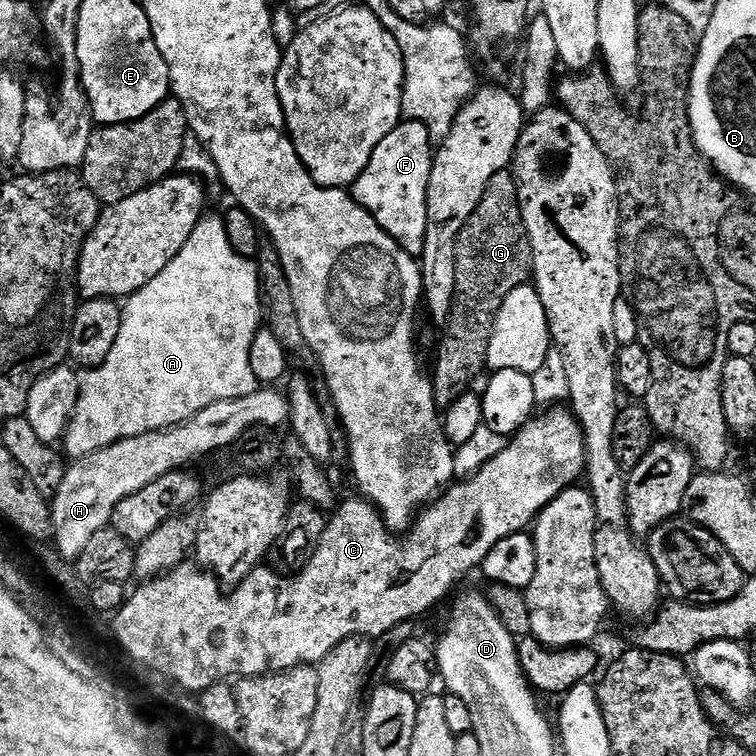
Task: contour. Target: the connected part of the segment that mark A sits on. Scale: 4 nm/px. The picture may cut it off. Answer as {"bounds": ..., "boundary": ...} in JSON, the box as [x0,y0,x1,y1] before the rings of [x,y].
{"bounds":[62,214,258,458],"boundary":[[[208,214],[199,220],[194,226],[194,234],[190,234],[190,238],[186,238],[186,246],[182,246],[182,250],[178,250],[178,254],[168,263],[166,270],[162,270],[162,274],[158,274],[150,282],[146,282],[146,286],[142,286],[123,301],[120,313],[122,326],[118,330],[118,342],[114,342],[114,350],[110,350],[104,364],[83,373],[84,381],[80,384],[80,392],[78,388],[72,421],[69,422],[68,431],[62,437],[62,445],[64,444],[65,448],[63,451],[69,457],[72,455],[72,458],[89,456],[128,438],[138,438],[147,432],[162,432],[166,428],[174,427],[175,424],[186,422],[190,418],[194,418],[194,414],[198,414],[198,410],[206,410],[206,406],[214,406],[214,402],[246,398],[246,394],[257,391],[258,383],[254,371],[250,368],[250,350],[246,343],[246,336],[244,340],[243,320],[244,280],[255,281],[257,276],[257,265],[249,257],[238,255],[230,246],[230,238],[226,238],[226,226],[219,215]]]}

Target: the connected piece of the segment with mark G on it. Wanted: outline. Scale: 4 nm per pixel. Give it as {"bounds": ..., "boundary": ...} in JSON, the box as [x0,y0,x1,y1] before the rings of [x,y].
{"bounds":[430,170,532,410],"boundary":[[[505,170],[494,174],[482,194],[482,200],[470,214],[470,218],[462,226],[460,237],[456,240],[456,304],[466,308],[466,314],[458,318],[458,328],[462,332],[474,332],[481,338],[454,338],[448,332],[440,340],[440,349],[436,352],[436,373],[430,376],[434,392],[435,404],[440,410],[447,410],[456,399],[473,387],[472,383],[480,376],[480,371],[485,371],[487,348],[490,346],[492,328],[495,326],[496,315],[499,308],[506,301],[506,296],[515,287],[529,283],[532,276],[532,241],[528,239],[528,225],[524,222],[524,213],[520,203],[520,190],[515,175]]]}

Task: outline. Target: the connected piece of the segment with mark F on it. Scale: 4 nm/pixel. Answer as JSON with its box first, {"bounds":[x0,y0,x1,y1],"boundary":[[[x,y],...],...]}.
{"bounds":[354,119,434,257],"boundary":[[[405,119],[397,128],[390,130],[382,142],[374,150],[370,162],[363,174],[356,179],[354,195],[356,201],[378,223],[395,238],[408,253],[414,257],[421,257],[424,254],[424,239],[428,229],[428,183],[432,173],[432,158],[434,155],[434,140],[429,125],[420,120]]]}

